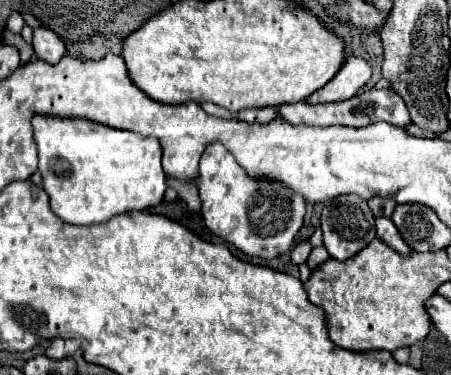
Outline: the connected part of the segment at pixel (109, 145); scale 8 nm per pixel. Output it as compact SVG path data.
M33 119L35 141L39 151L39 171L43 175L43 189L51 199L51 209L57 217L75 225L93 225L109 221L125 211L145 211L163 201L167 191L167 177L161 167L161 145L153 135L143 137L129 131L105 127L87 119Z

